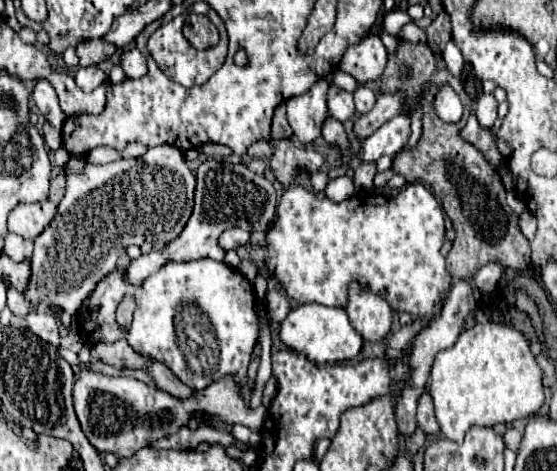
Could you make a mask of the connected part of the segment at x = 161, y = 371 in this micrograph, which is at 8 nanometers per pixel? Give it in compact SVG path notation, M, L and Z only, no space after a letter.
M152 360L150 368L146 368L146 372L154 378L156 386L160 390L166 390L168 394L174 394L174 398L190 398L190 394L194 394L194 390L186 384L182 384L164 364Z

